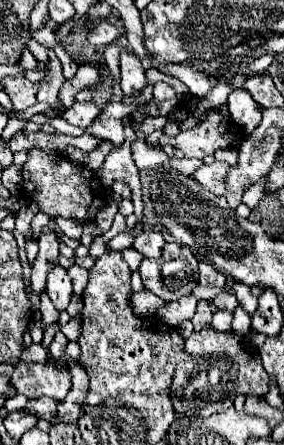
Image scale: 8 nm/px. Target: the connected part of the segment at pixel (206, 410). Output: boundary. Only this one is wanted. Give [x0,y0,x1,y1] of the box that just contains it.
[170,326,268,416]

